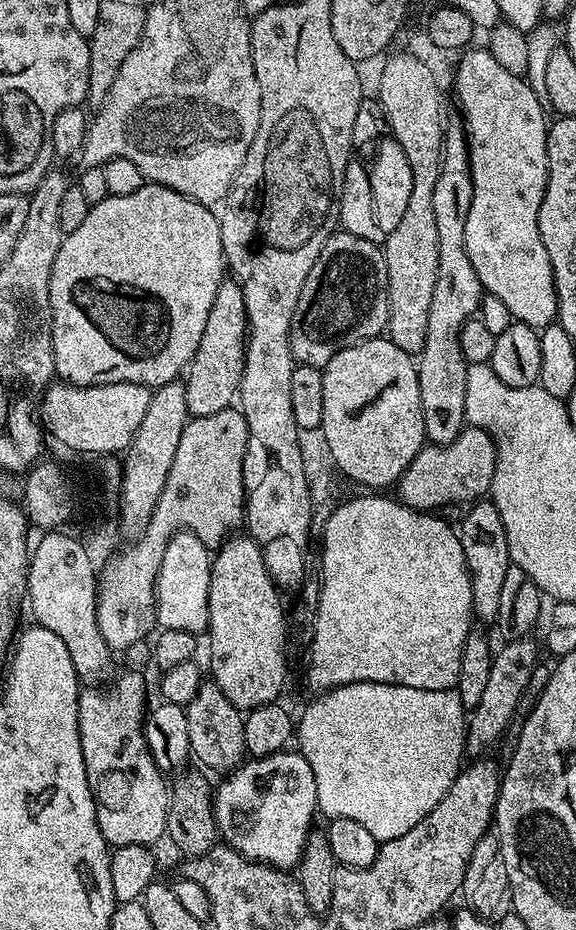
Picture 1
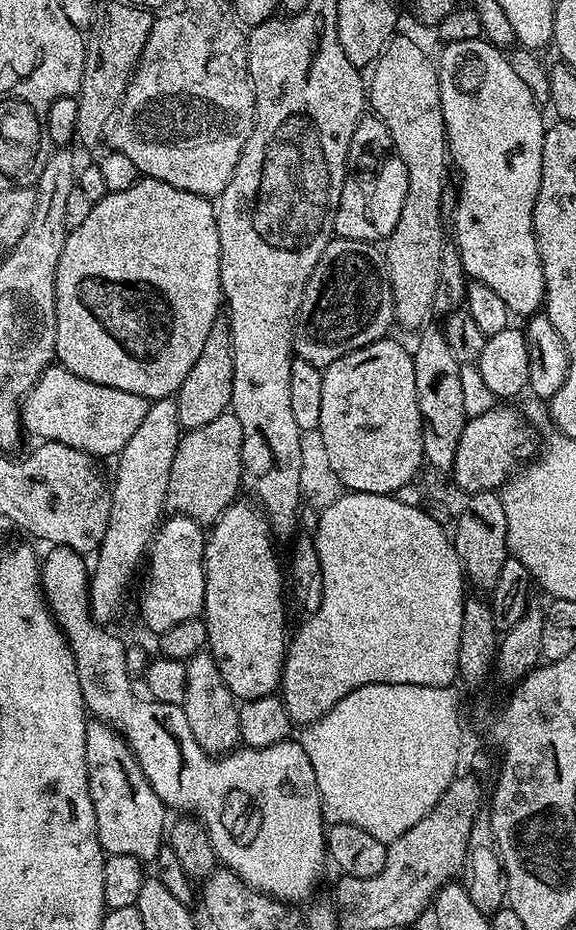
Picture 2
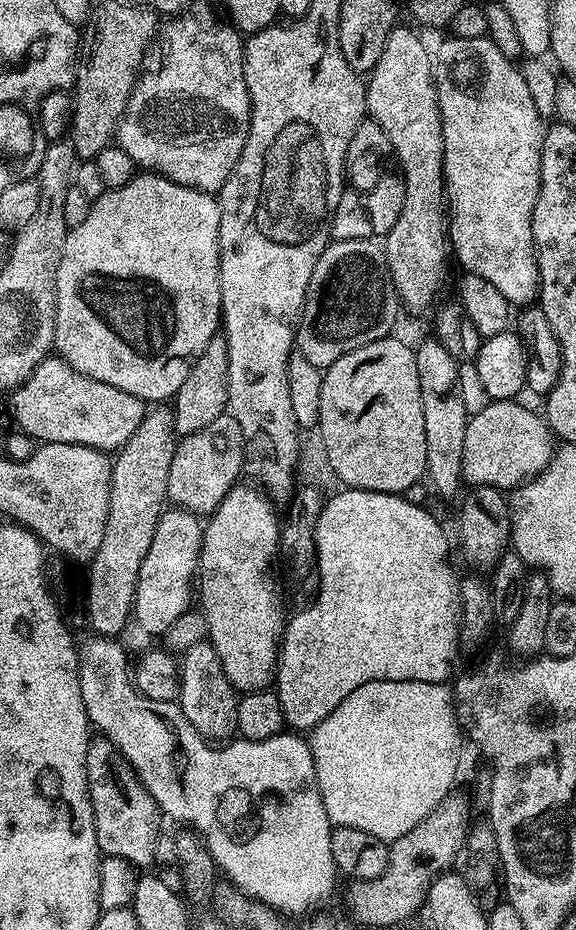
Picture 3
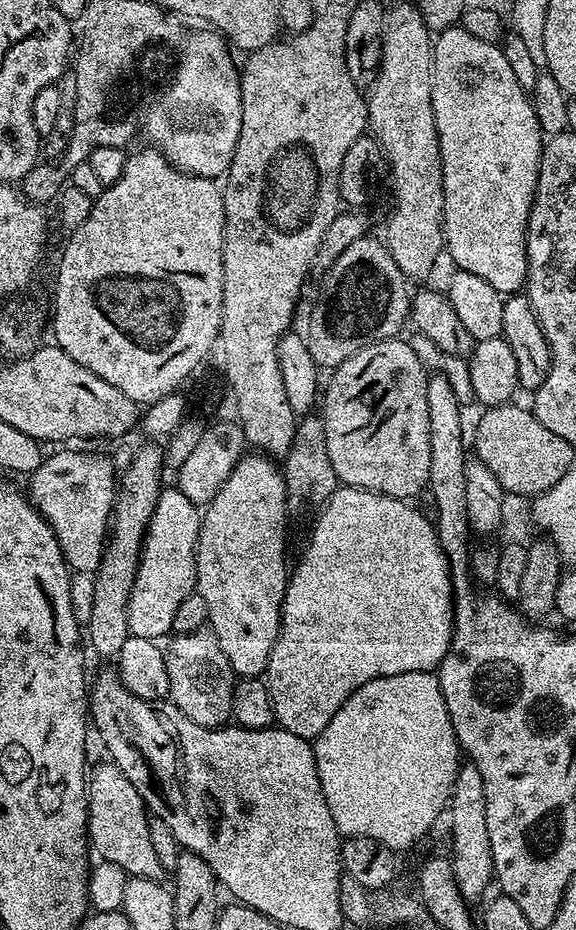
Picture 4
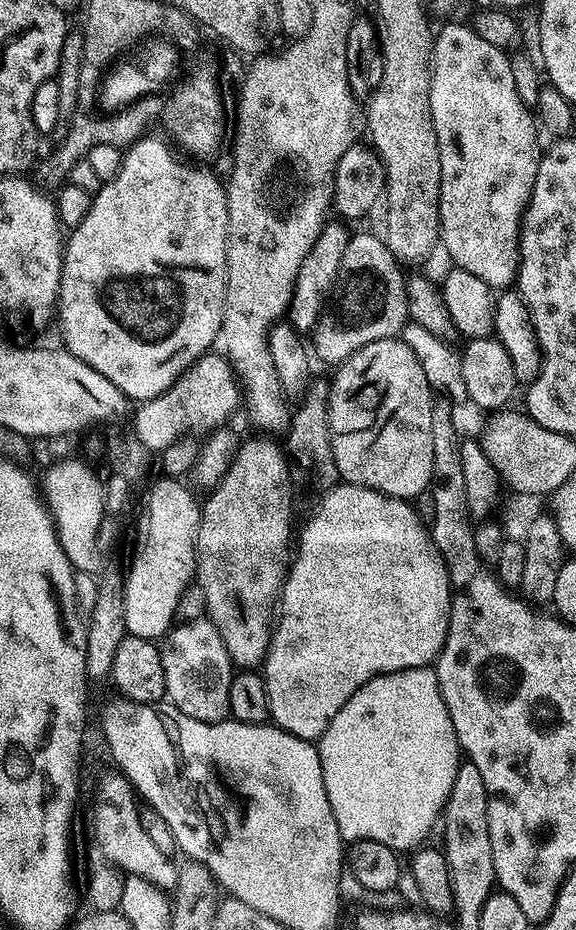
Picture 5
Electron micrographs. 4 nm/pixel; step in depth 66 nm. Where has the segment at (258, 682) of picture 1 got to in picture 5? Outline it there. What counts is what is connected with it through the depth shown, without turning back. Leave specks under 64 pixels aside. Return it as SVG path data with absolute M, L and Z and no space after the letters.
M266 438L266 439L270 439L270 440L248 440L245 442L245 444L243 441L243 443L241 443L239 447L237 447L232 458L232 463L228 465L226 474L222 477L219 484L215 485L215 487L213 487L211 491L209 491L212 493L209 494L208 501L206 502L203 501L203 504L200 510L200 529L198 530L198 538L196 539L196 575L194 577L194 580L195 580L195 583L200 584L202 586L202 590L206 590L206 606L208 607L208 610L206 613L207 619L212 621L212 624L218 630L218 634L222 634L222 642L224 643L224 645L226 646L226 650L230 654L232 663L233 665L235 665L237 669L240 669L240 670L256 670L256 669L259 669L261 665L263 665L264 663L264 655L268 652L268 647L270 646L270 642L272 641L272 630L274 627L274 613L277 611L277 608L278 608L278 597L284 587L284 577L290 567L290 564L289 564L290 548L288 552L288 543L290 543L291 540L293 543L293 540L294 540L294 528L292 532L292 496L294 500L294 489L292 486L292 479L290 478L290 474L288 473L288 458L287 458L285 449L281 447L281 445L279 448L279 446L276 445L274 441L272 441L275 439L272 439L272 438Z

